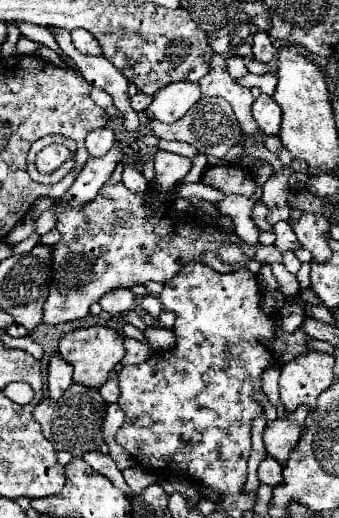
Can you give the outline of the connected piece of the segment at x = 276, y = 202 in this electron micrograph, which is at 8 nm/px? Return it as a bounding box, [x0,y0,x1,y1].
[262,160,310,224]

